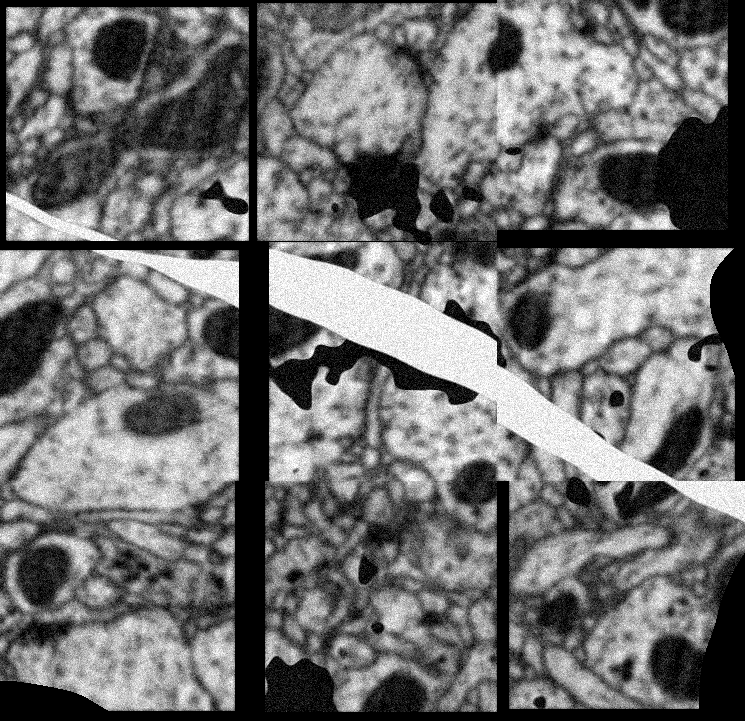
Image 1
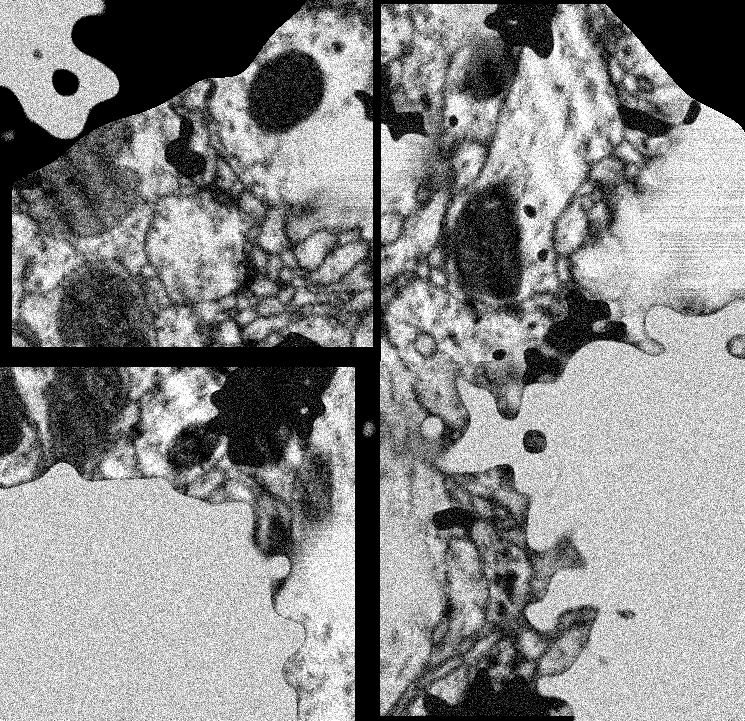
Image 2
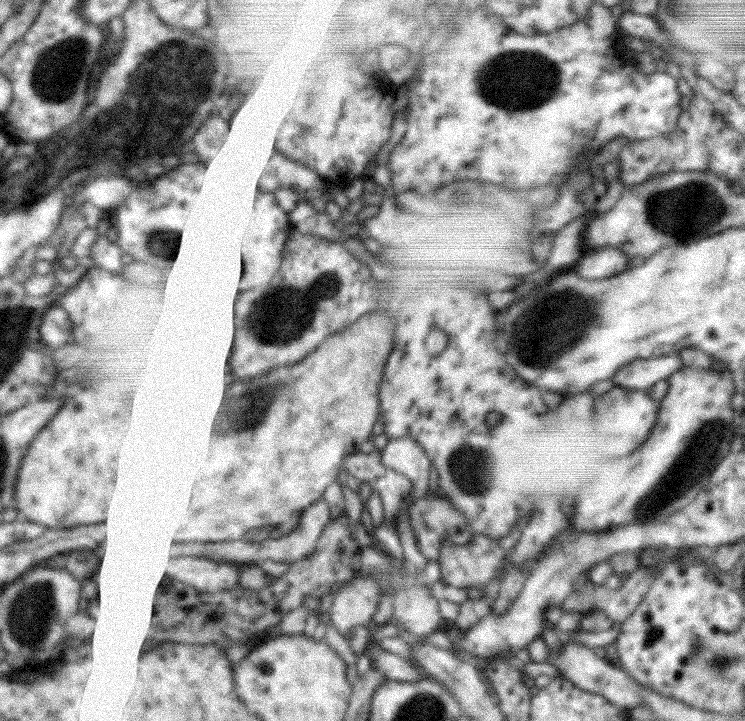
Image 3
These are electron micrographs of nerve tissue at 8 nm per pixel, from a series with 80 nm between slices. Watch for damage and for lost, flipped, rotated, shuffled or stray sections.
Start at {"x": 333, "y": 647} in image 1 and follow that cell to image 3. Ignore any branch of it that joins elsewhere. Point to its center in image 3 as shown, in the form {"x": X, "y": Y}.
{"x": 393, "y": 666}

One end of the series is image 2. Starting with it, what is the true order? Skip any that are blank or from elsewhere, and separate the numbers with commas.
2, 3, 1

